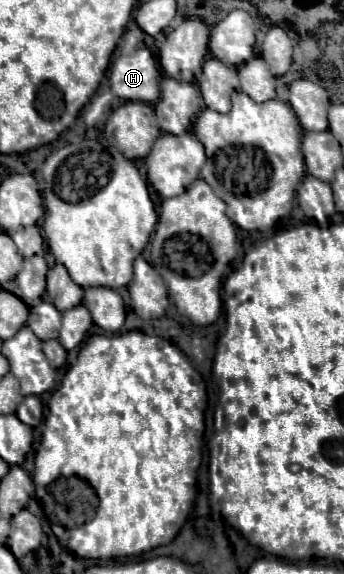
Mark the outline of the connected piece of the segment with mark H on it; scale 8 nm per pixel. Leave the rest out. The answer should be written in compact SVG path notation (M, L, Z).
M140 48L134 54L118 56L110 70L110 88L122 100L154 104L160 96L158 68L150 50Z

